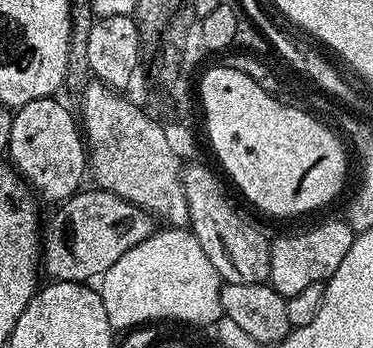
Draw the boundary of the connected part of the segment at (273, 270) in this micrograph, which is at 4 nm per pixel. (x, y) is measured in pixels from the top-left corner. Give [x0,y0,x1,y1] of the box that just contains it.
[270,217,356,299]

